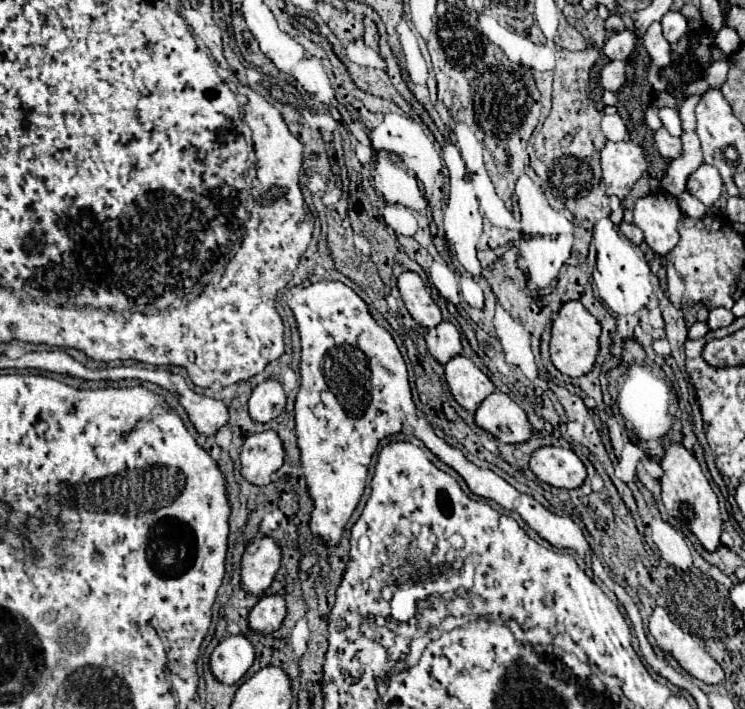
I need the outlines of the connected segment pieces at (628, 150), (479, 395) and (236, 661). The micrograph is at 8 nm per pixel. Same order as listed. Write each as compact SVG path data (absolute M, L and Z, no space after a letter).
M606 142L602 148L600 164L608 196L618 196L620 200L646 172L644 152L634 142Z
M462 354L454 356L446 366L446 380L448 380L448 388L454 396L454 400L474 412L476 406L490 394L494 392L494 384L490 382L490 378L474 366L474 362Z
M242 634L228 636L222 640L212 656L210 656L210 670L214 678L222 684L236 684L246 670L254 662L254 646Z

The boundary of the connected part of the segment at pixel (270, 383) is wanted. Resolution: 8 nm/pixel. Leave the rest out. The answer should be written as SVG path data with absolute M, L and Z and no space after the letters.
M264 380L258 384L248 400L248 412L254 422L266 424L276 418L286 406L286 392L278 380Z

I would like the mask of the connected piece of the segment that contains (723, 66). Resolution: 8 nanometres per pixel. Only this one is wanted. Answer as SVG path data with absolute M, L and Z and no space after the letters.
M716 60L710 64L710 68L706 70L706 80L712 88L720 88L726 80L726 74L728 74L728 60Z

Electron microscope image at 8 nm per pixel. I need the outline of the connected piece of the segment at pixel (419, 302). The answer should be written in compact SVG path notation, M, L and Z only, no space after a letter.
M402 272L396 280L396 286L400 290L404 304L406 304L406 310L412 314L412 318L420 326L432 328L442 322L440 308L436 306L430 292L426 290L422 278L416 272Z

